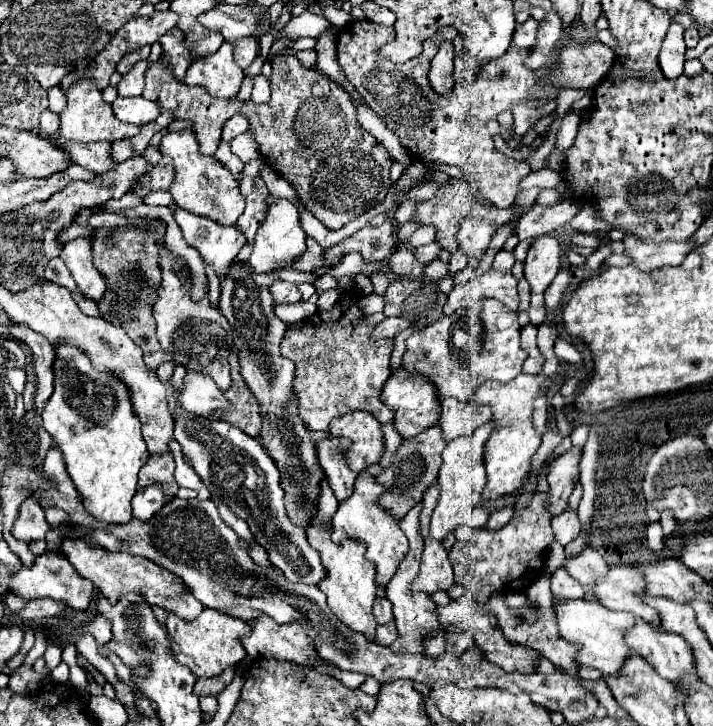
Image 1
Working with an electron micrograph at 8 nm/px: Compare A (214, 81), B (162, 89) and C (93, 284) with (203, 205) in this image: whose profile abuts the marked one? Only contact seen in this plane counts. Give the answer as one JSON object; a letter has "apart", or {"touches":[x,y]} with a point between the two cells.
{"A":"apart","B":{"touches":[199,145]},"C":"apart"}

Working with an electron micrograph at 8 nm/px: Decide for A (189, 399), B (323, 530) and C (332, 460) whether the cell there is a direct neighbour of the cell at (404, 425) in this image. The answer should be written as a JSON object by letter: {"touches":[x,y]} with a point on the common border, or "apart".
{"A":"apart","B":"apart","C":"apart"}

